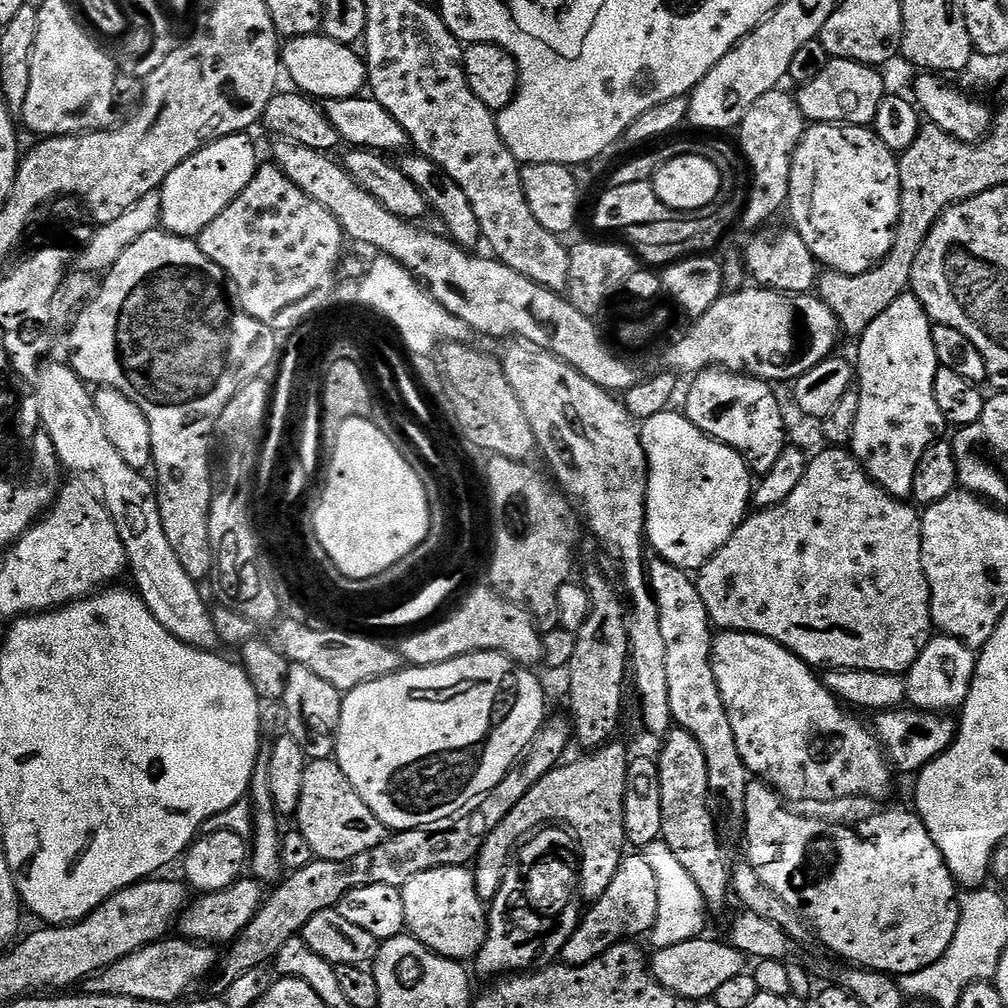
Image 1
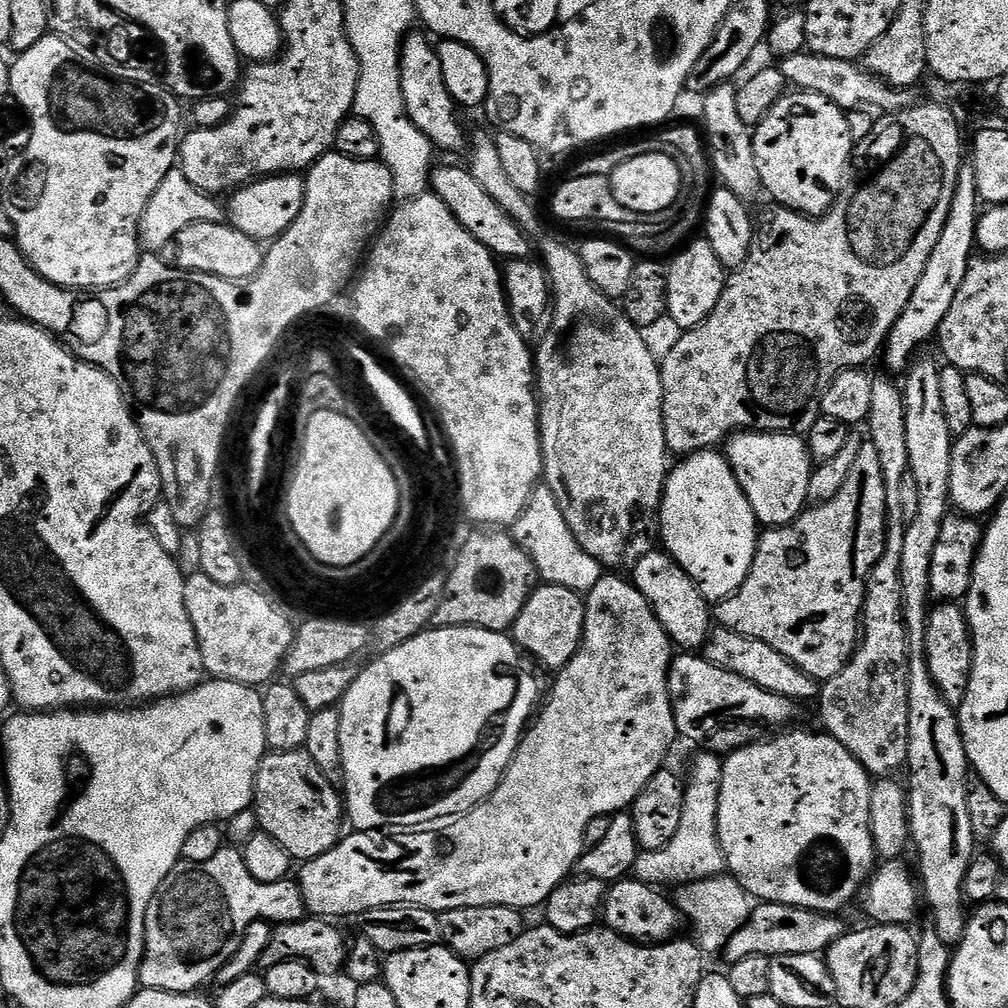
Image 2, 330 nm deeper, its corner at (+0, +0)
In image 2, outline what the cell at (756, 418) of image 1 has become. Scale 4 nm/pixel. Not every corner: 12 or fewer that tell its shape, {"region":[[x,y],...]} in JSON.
{"region":[[737,430],[722,451],[757,525],[809,507],[805,437]]}

